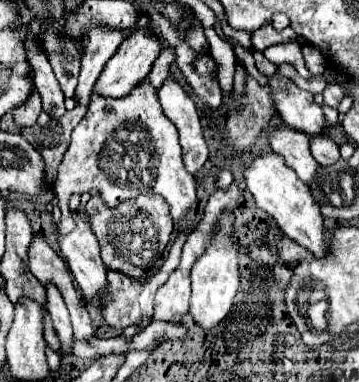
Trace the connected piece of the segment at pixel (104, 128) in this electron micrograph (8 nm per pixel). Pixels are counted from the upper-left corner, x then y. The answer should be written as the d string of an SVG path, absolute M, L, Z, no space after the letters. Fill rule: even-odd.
M148 79L140 81L126 97L120 99L92 93L86 115L72 131L70 147L58 167L58 177L54 183L54 195L60 201L60 232L67 234L76 227L72 211L68 209L70 195L98 189L102 199L114 207L124 199L140 195L144 185L148 185L146 189L150 193L156 193L168 201L174 221L180 221L196 201L196 181L184 169L178 131L164 115L158 101L158 91L152 83L148 83Z

